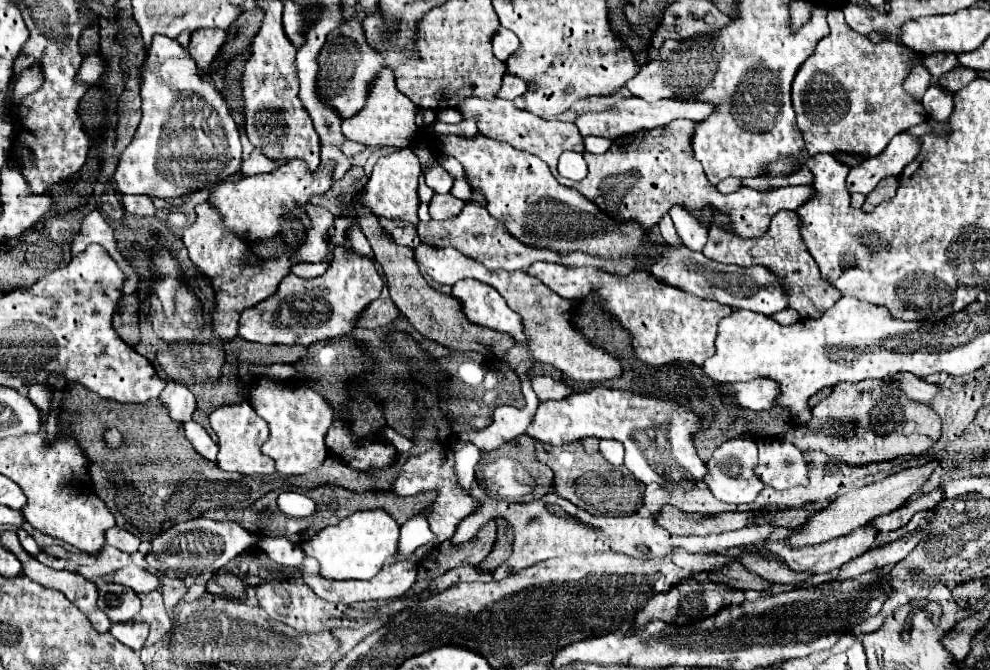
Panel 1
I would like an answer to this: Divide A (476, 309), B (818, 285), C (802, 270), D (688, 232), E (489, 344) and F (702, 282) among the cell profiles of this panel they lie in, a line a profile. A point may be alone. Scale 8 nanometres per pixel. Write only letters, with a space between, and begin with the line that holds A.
A
B C
D
E
F

